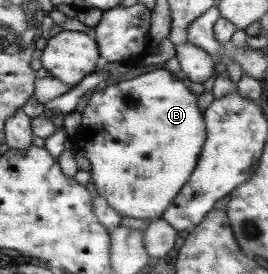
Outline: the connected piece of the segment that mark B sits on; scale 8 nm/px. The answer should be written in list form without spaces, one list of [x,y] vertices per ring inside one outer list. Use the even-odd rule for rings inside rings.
[[[154,67],[132,80],[93,91],[81,116],[82,129],[91,134],[83,151],[91,162],[91,181],[98,194],[122,217],[162,219],[168,205],[195,172],[207,142],[207,122],[199,106],[199,96],[182,82],[182,76]]]

